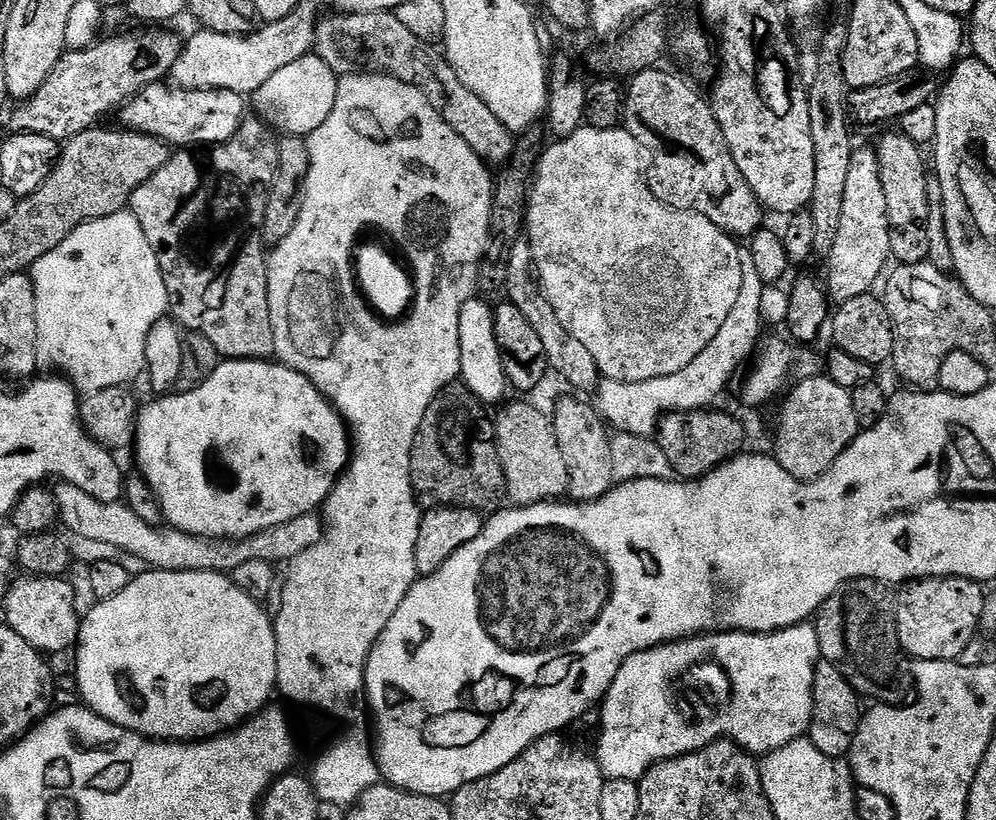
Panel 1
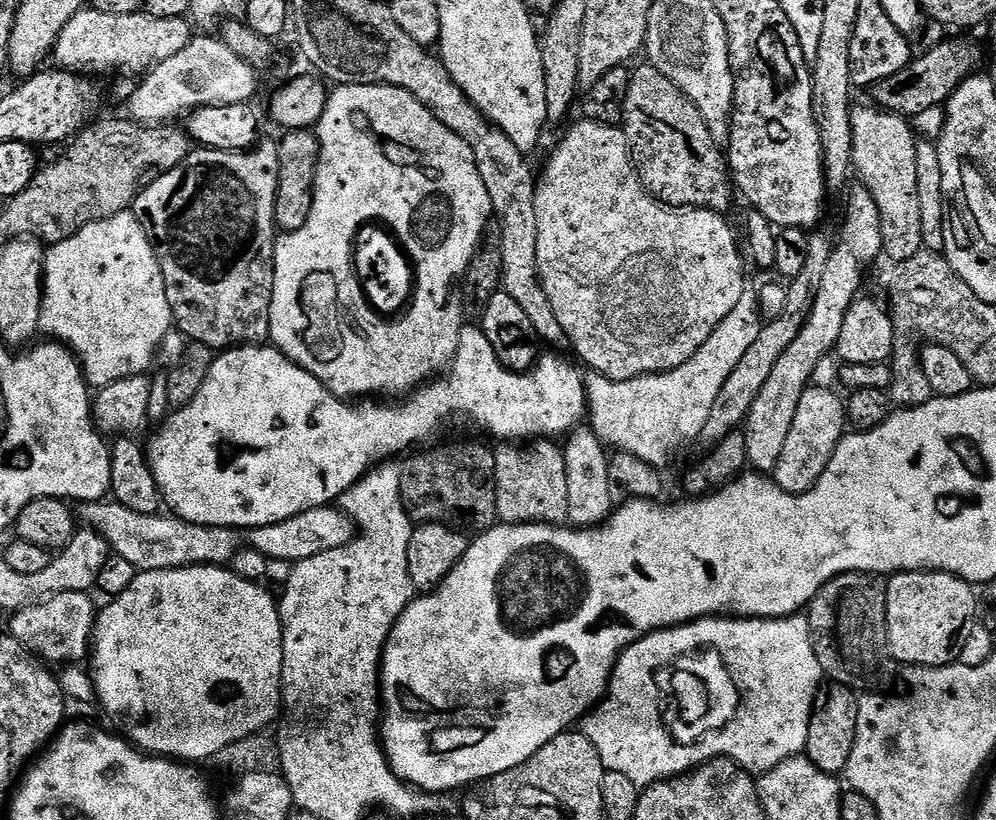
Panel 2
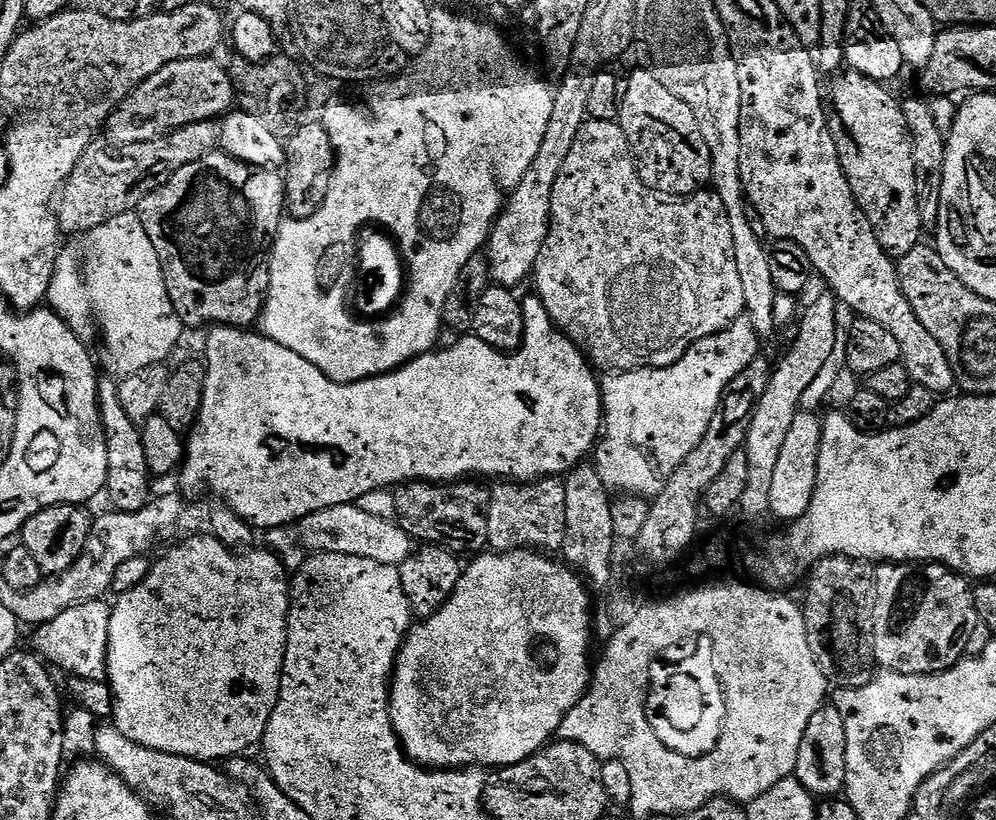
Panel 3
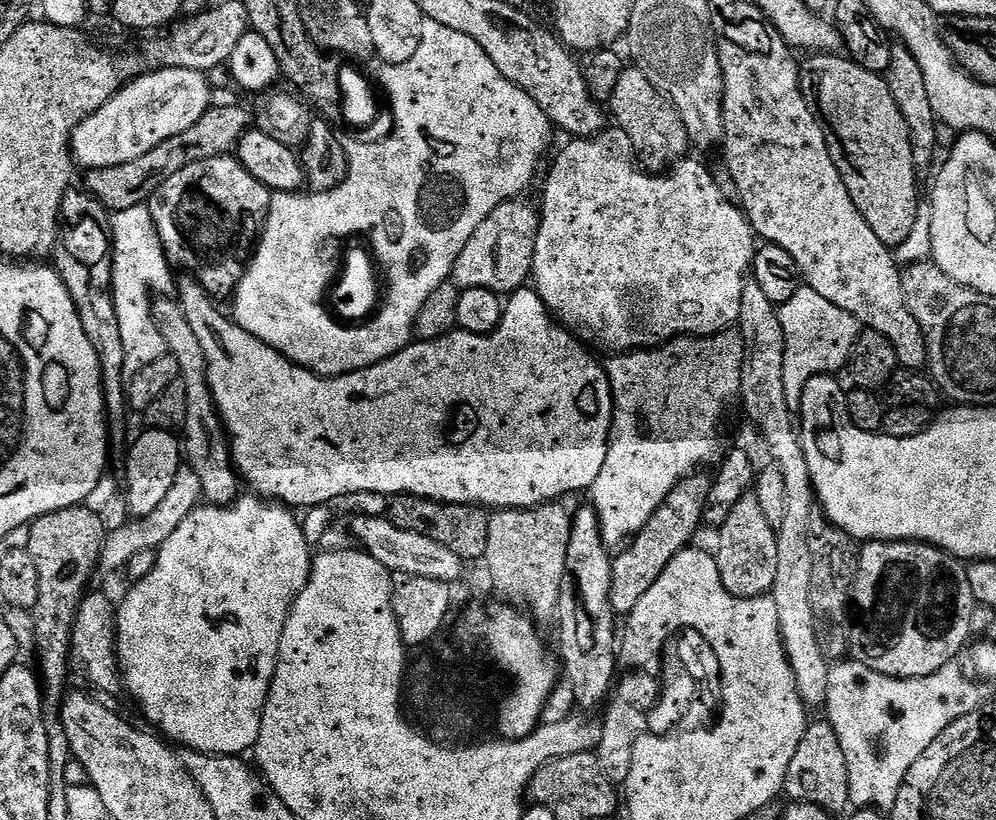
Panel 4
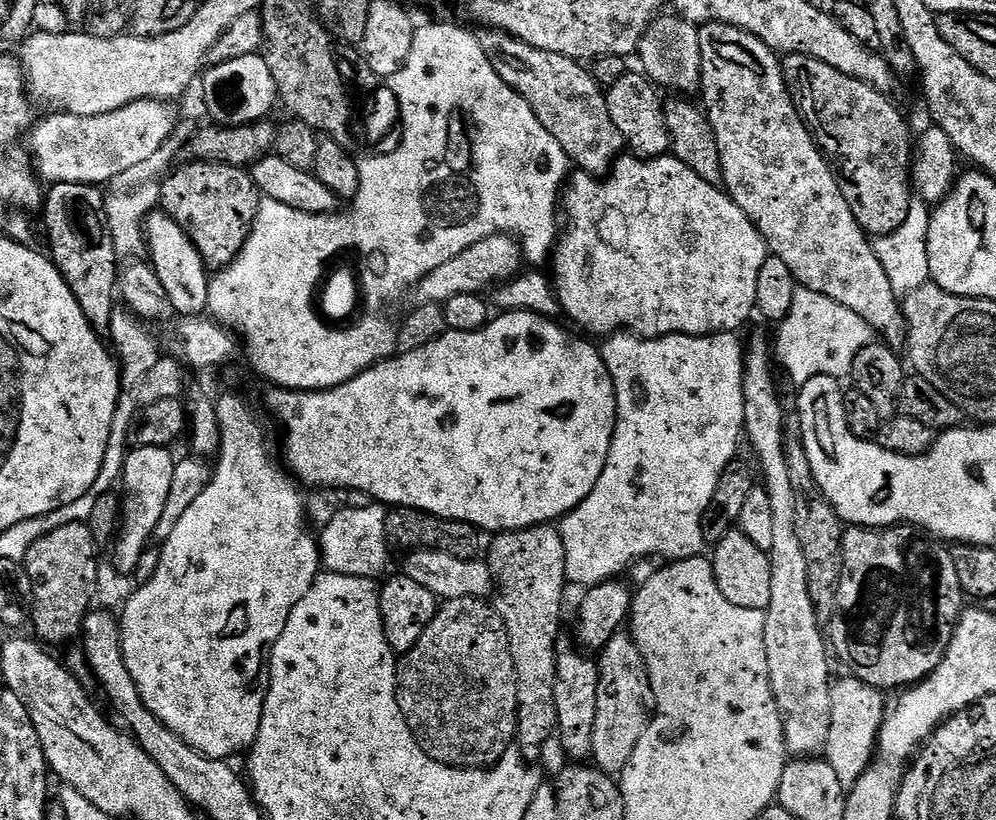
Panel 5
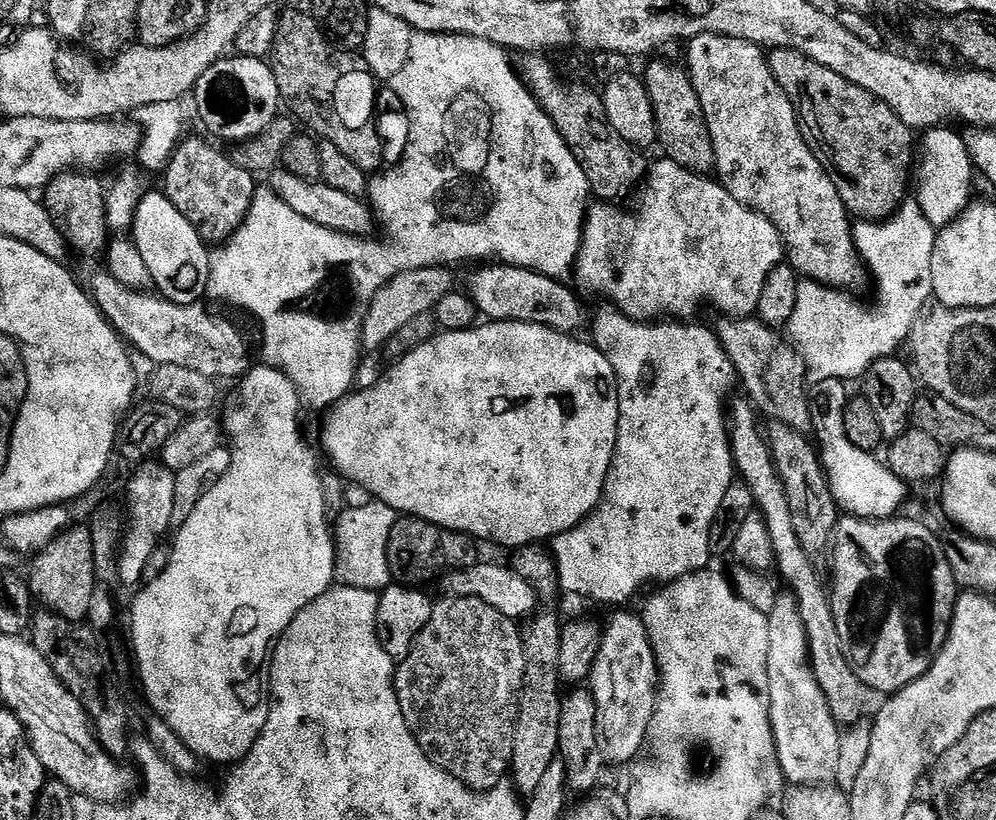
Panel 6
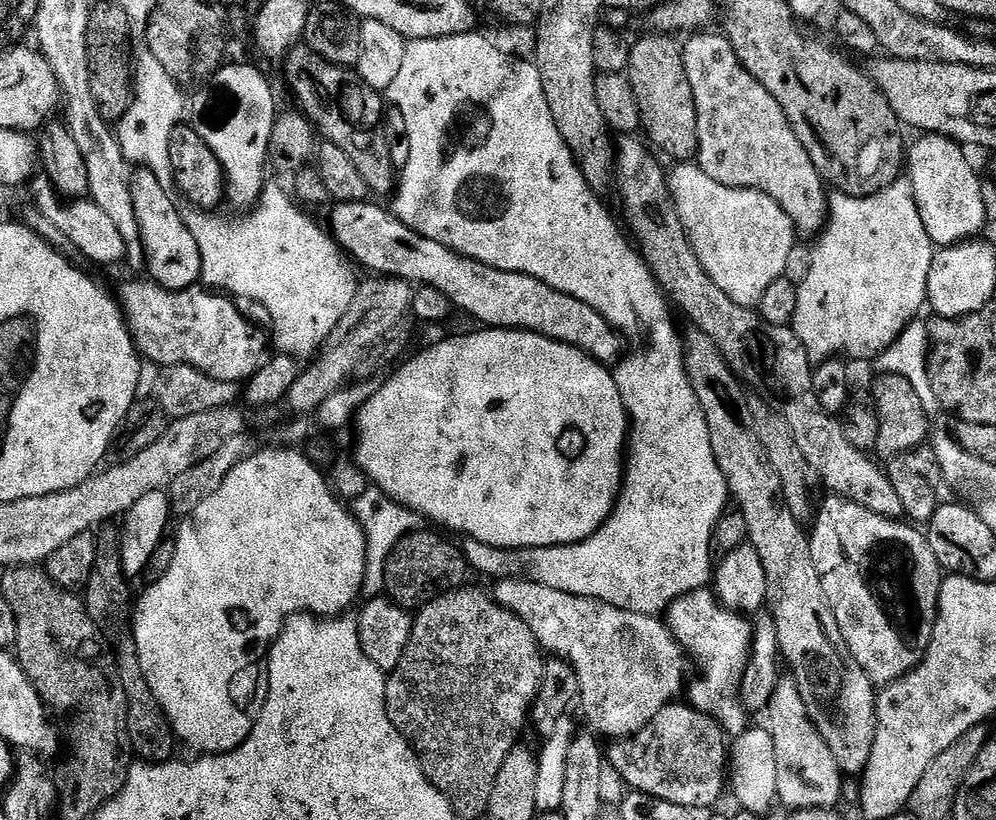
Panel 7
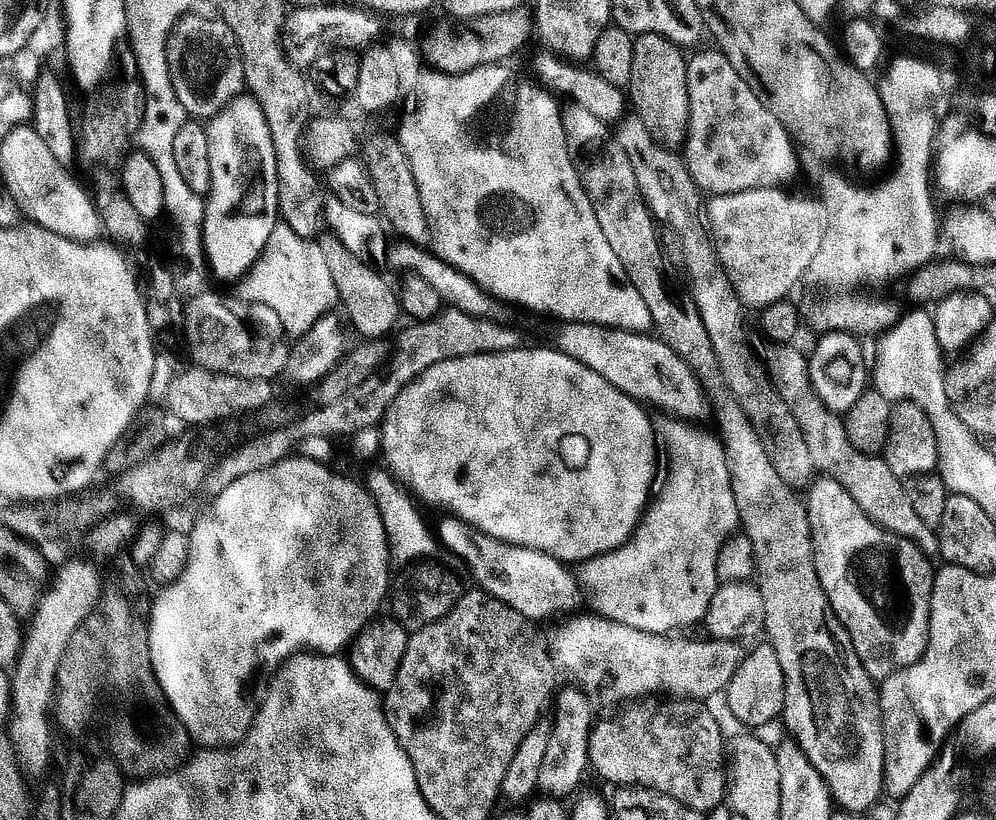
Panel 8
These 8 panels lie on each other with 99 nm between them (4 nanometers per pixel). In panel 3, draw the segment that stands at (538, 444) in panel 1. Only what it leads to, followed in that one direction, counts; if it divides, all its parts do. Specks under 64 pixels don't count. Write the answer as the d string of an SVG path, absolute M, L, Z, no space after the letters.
M541 478L535 482L500 482L497 488L491 489L492 501L490 502L490 514L488 515L488 548L497 552L511 552L513 548L530 548L539 550L545 554L552 554L552 551L563 549L566 538L566 490L564 480L560 478Z

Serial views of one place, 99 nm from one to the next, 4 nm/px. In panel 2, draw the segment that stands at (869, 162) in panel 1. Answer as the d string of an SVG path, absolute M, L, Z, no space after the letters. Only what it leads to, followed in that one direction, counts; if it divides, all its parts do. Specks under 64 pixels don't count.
M854 188L847 193L848 209L844 212L844 230L832 249L830 263L826 266L826 275L822 277L812 309L808 311L808 320L802 326L802 330L798 330L798 338L790 342L786 354L778 358L778 366L770 370L770 378L766 378L766 386L762 386L758 398L754 398L754 406L748 411L748 419L743 425L748 462L757 473L775 473L778 458L782 458L782 450L786 447L786 438L790 434L794 413L798 411L798 402L804 389L813 383L812 375L819 370L820 363L827 358L828 352L830 356L835 349L838 334L842 334L842 321L846 319L846 310L850 310L850 306L861 295L864 271L876 259L881 259L884 251L882 218L878 214L878 202L874 200L872 191L868 188Z

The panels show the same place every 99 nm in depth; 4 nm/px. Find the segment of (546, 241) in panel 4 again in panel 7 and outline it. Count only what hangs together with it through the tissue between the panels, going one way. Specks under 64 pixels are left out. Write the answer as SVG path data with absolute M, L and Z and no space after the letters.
M680 162L676 168L667 173L668 193L672 196L672 204L676 208L678 218L688 235L688 243L696 252L706 274L723 290L733 302L744 308L759 305L762 294L770 286L770 282L781 279L788 268L788 259L792 256L792 247L798 241L798 233L792 226L792 220L770 198L761 192L749 188L731 188L722 186L710 178L695 162Z

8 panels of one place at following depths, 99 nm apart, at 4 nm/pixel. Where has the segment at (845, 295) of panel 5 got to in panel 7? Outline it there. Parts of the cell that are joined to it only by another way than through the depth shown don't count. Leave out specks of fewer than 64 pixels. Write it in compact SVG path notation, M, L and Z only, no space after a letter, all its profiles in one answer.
M704 30L699 34L689 35L687 40L688 45L685 43L682 48L684 65L698 114L698 150L694 157L695 163L722 186L749 188L774 198L774 202L778 202L778 206L782 206L784 213L790 217L793 228L801 237L815 237L828 218L829 193L810 154L806 154L802 142L794 134L782 106L778 106L770 92L747 72L742 62L738 62L727 36L715 36L712 30Z

